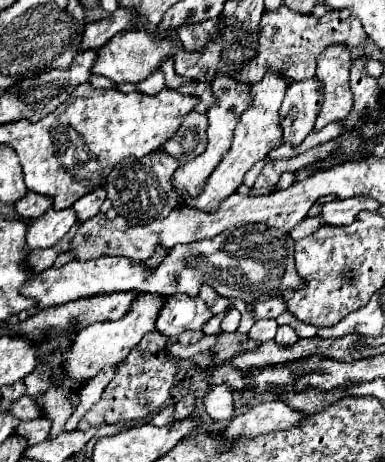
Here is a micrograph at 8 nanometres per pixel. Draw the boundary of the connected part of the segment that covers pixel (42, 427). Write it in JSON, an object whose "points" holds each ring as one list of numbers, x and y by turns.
{"points":[[42,417,36,421,20,421,16,431,28,439,28,445,36,445,36,443,42,443,48,439,50,427,52,427,52,423,48,423,48,419]]}

